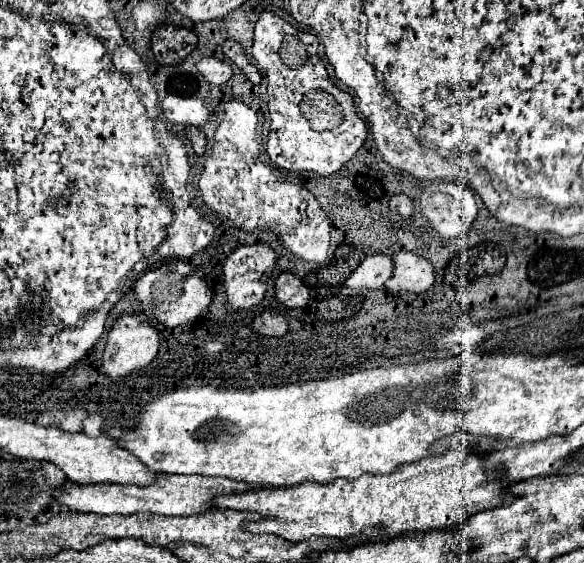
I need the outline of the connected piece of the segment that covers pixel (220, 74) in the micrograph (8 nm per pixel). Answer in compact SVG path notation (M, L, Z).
M205 57L197 63L197 69L199 73L211 83L211 85L223 85L231 79L233 75L233 69L231 69L231 63L227 61L221 61L217 57Z

